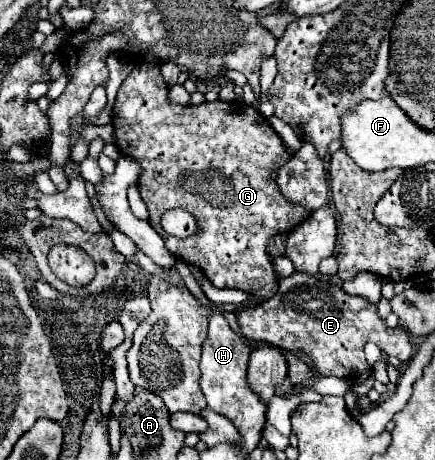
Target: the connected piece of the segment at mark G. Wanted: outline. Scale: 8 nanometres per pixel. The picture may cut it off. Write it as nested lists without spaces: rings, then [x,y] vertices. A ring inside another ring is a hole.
[[[146,62],[136,65],[120,85],[114,105],[112,125],[116,129],[116,147],[122,155],[134,157],[142,165],[138,191],[150,211],[150,225],[164,237],[170,253],[174,253],[184,263],[198,265],[214,287],[242,289],[256,297],[254,303],[258,305],[278,291],[278,277],[268,253],[270,239],[280,233],[292,233],[294,227],[310,217],[310,213],[306,213],[298,203],[288,203],[288,199],[282,197],[280,187],[276,187],[276,175],[282,163],[294,153],[290,153],[268,119],[262,117],[260,111],[252,105],[246,105],[242,101],[214,101],[186,107],[170,105],[169,90],[159,67]],[[176,207],[182,207],[196,217],[202,229],[200,235],[178,239],[162,229],[160,217],[168,209]]]

